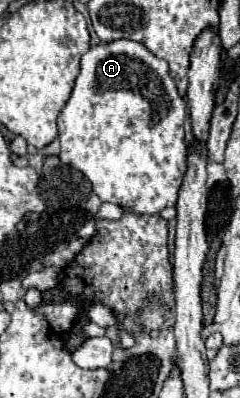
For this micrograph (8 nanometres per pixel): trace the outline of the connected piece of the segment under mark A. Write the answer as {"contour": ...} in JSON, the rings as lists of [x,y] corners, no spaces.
{"contour":[[[117,39],[89,47],[81,57],[81,71],[75,79],[71,99],[57,119],[61,153],[59,159],[79,169],[93,185],[101,201],[115,203],[131,213],[161,213],[165,207],[175,207],[177,193],[183,181],[187,143],[183,133],[185,101],[177,93],[167,61],[155,57],[143,43]]]}

